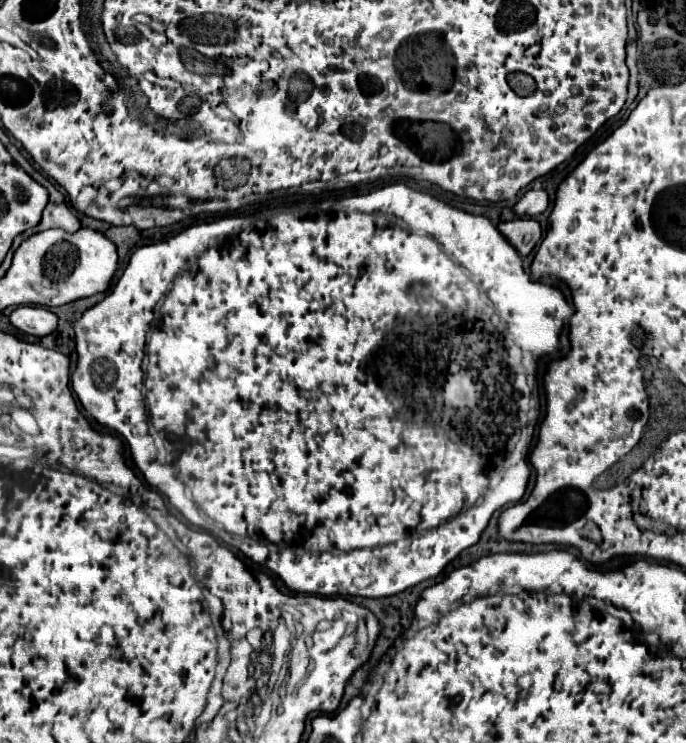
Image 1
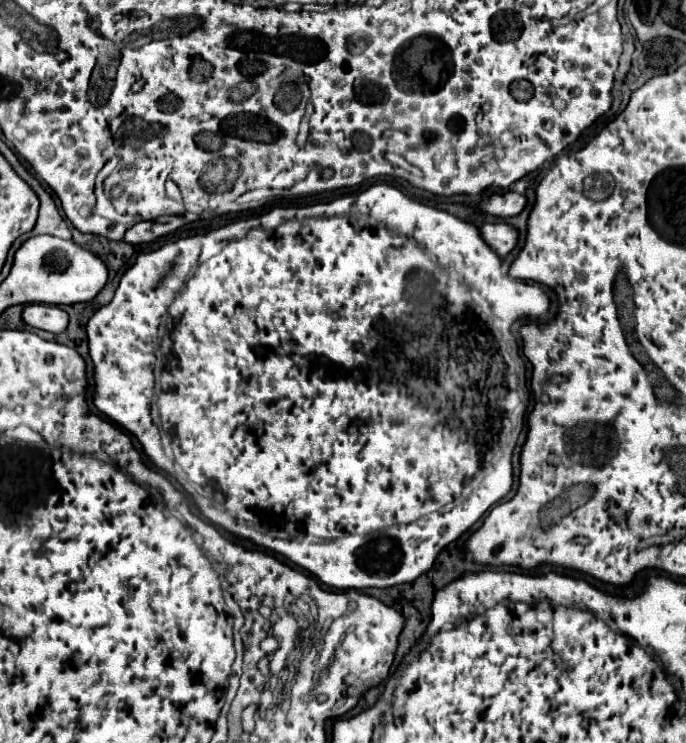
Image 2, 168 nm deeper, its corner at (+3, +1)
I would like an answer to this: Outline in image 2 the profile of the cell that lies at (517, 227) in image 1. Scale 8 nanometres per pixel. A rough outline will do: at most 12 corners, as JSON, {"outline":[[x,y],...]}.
{"outline":[[503,222],[481,226],[485,242],[501,258],[517,244],[517,230]]}

